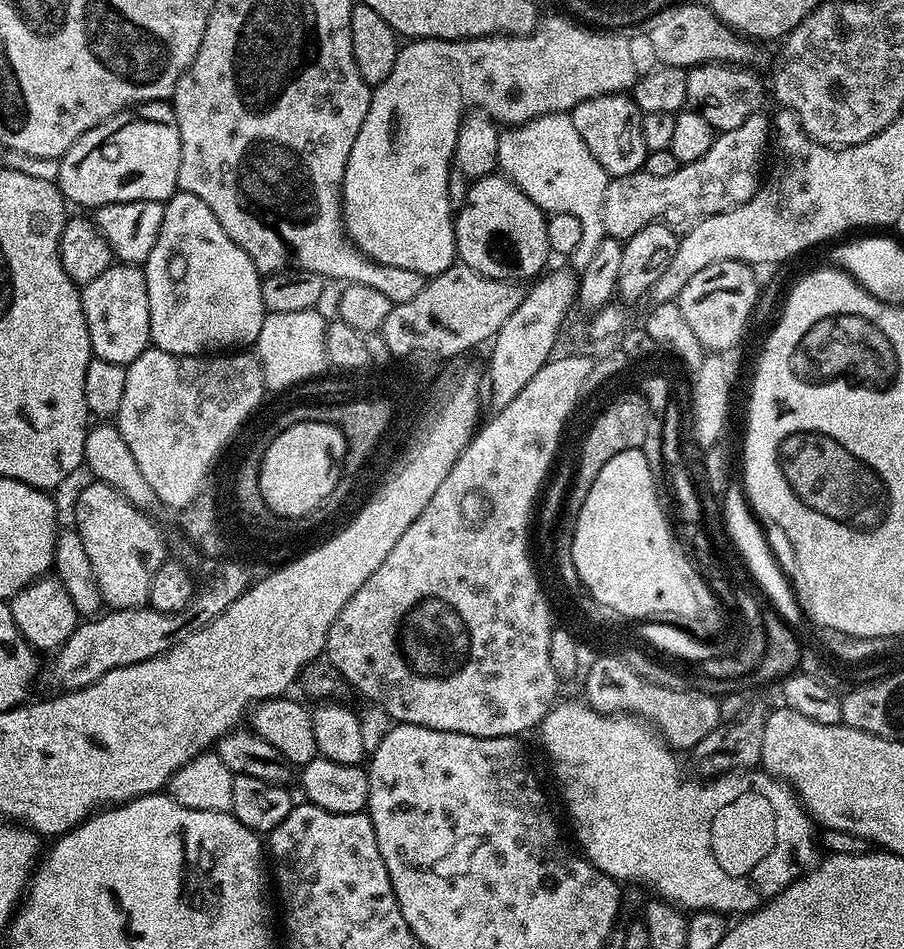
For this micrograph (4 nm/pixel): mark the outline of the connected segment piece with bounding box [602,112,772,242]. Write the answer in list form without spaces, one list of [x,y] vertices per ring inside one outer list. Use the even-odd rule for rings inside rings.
[[[762,112],[756,113],[734,130],[719,133],[702,158],[681,165],[674,174],[655,177],[641,170],[613,177],[607,186],[602,206],[605,235],[623,242],[653,222],[661,222],[675,231],[685,232],[707,217],[726,213],[745,204],[759,188],[762,160],[772,138],[771,121],[764,115]]]

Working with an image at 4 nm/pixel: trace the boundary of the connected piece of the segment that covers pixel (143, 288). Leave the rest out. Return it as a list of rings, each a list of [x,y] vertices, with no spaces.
[[[113,262],[94,282],[80,288],[80,297],[95,359],[126,366],[150,347],[150,303],[143,267]]]

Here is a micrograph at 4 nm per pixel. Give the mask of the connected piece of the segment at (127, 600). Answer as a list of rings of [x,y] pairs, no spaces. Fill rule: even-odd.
[[[88,482],[76,496],[74,529],[81,536],[97,579],[103,603],[109,609],[147,605],[150,581],[166,559],[164,536],[153,517],[134,507],[108,484]]]

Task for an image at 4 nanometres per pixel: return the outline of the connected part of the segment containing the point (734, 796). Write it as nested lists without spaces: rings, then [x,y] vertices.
[[[580,702],[580,704],[563,704],[557,703],[548,712],[548,717],[538,725],[538,733],[540,732],[540,740],[544,743],[544,752],[548,755],[548,760],[552,763],[552,772],[556,775],[556,784],[560,787],[560,796],[564,799],[564,808],[568,811],[568,816],[572,819],[572,832],[576,835],[576,840],[580,843],[579,851],[582,853],[584,859],[588,860],[597,868],[602,870],[608,876],[612,877],[617,882],[625,882],[629,880],[632,884],[645,884],[648,888],[653,888],[655,895],[659,899],[666,900],[670,904],[675,904],[684,910],[691,910],[692,912],[718,912],[721,914],[747,914],[754,911],[756,908],[761,908],[766,901],[773,900],[782,890],[786,890],[786,886],[790,886],[797,880],[799,876],[804,875],[809,868],[817,863],[818,855],[816,856],[816,848],[818,852],[818,832],[814,827],[814,821],[807,812],[804,811],[804,805],[800,802],[800,797],[793,792],[792,787],[783,780],[777,780],[775,776],[768,775],[763,770],[741,770],[739,772],[729,772],[722,776],[713,776],[711,778],[695,778],[691,780],[690,777],[684,773],[684,768],[680,765],[680,760],[675,751],[661,737],[658,735],[655,727],[649,726],[645,721],[631,715],[631,714],[601,714],[596,712],[593,708],[589,708],[587,703]]]

